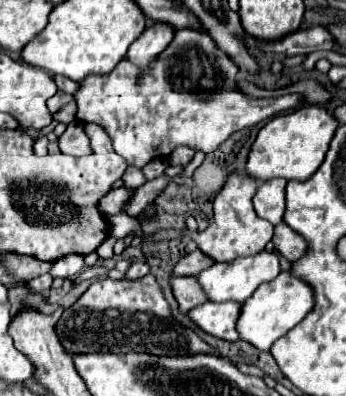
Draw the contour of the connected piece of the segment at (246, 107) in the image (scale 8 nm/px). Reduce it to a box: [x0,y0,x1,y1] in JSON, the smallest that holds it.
[73,29,303,167]

